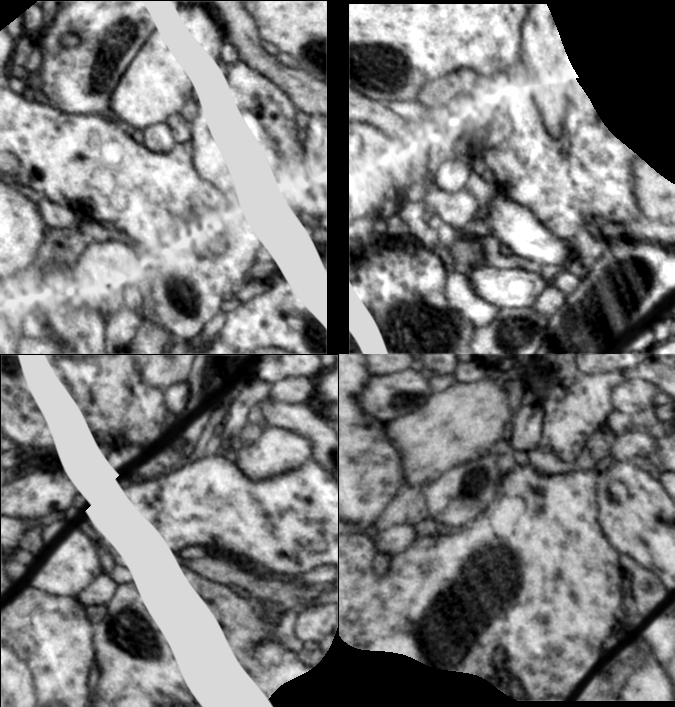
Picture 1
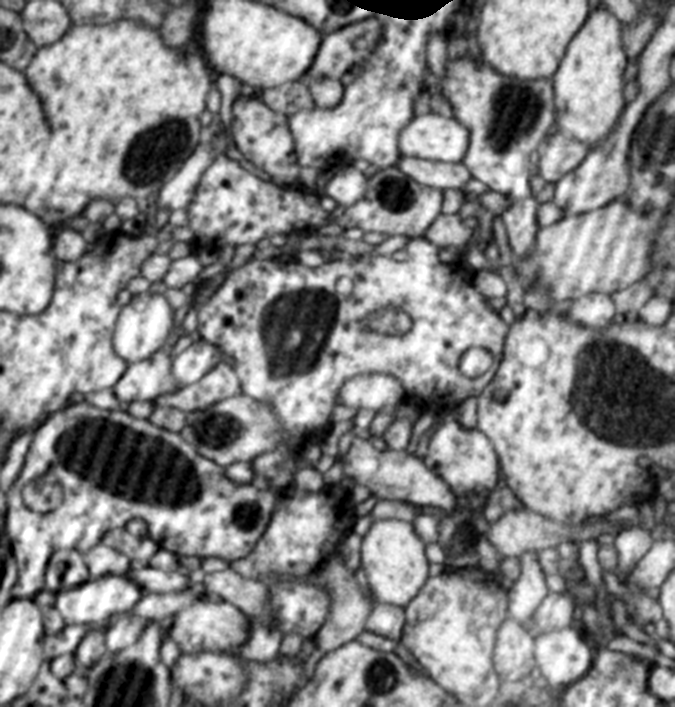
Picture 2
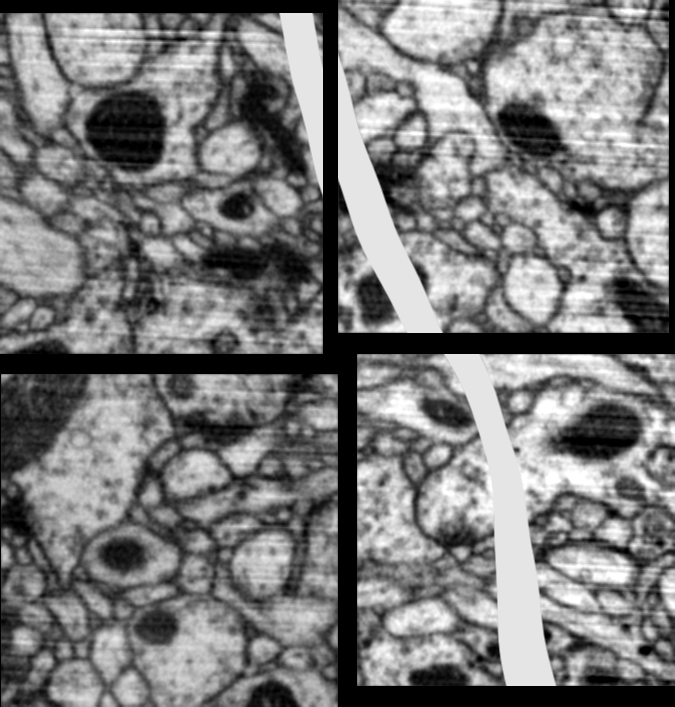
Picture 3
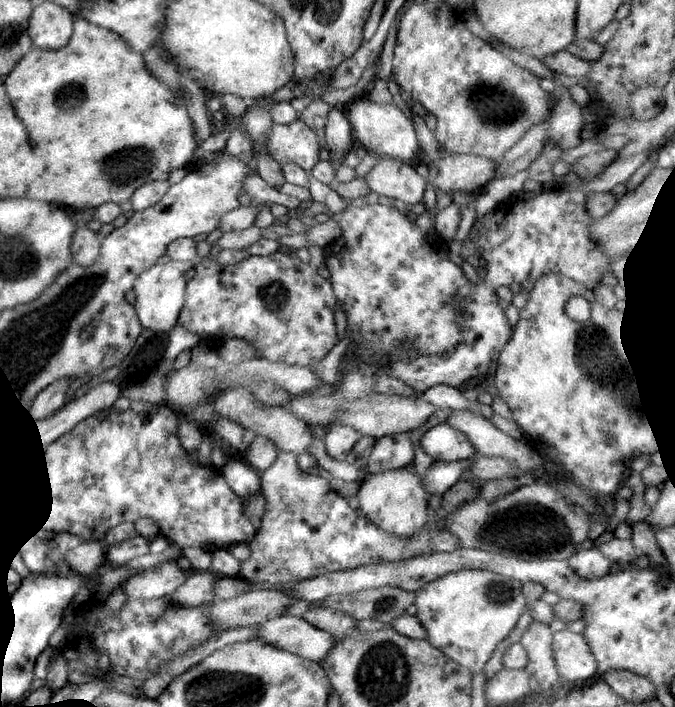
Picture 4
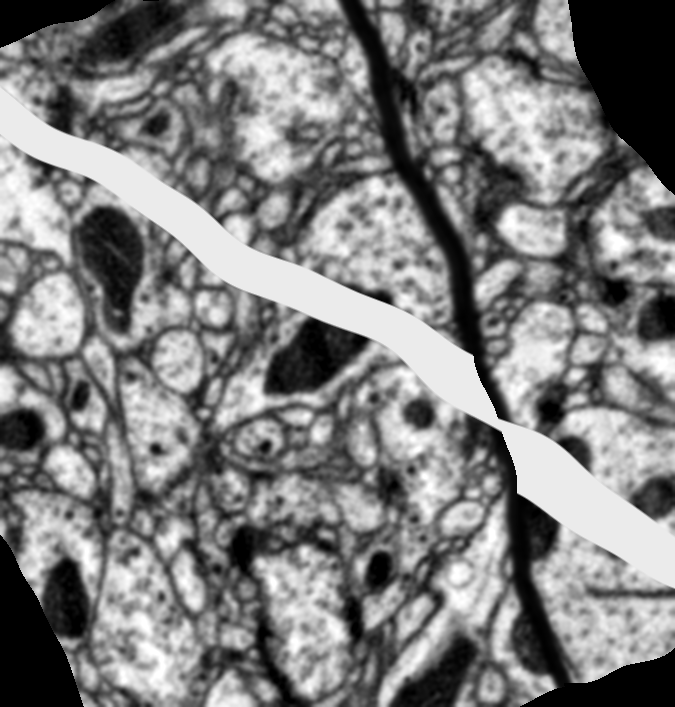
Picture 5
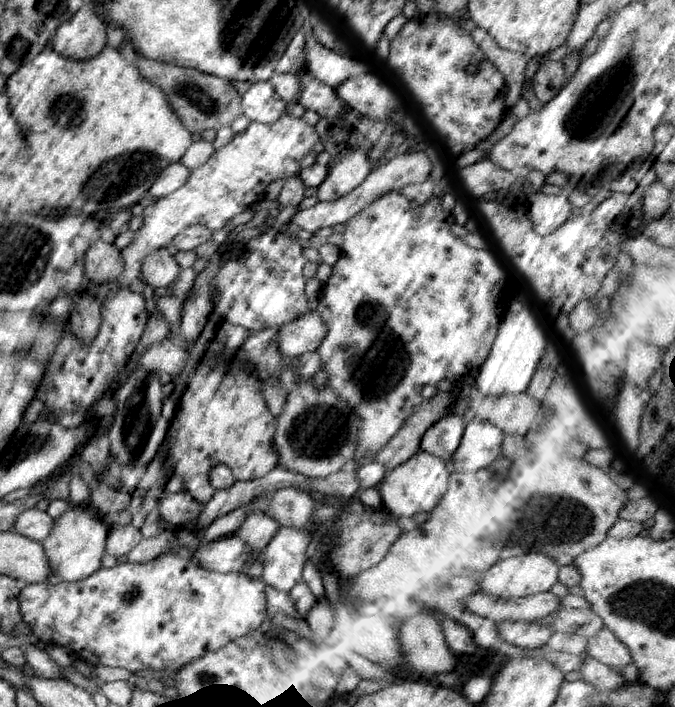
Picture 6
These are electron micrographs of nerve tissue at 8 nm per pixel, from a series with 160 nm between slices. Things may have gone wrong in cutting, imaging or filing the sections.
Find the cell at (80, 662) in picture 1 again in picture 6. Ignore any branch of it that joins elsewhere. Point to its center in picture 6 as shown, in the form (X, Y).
(532, 573)

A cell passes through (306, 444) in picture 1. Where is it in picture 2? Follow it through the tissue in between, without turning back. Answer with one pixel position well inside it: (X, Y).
(204, 626)

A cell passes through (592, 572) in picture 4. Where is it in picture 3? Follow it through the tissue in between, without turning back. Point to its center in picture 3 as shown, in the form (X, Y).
(65, 605)

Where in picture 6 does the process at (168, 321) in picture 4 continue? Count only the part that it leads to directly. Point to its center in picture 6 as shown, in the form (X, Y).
(158, 267)

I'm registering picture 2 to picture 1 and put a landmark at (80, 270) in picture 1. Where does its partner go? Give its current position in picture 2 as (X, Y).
(473, 123)

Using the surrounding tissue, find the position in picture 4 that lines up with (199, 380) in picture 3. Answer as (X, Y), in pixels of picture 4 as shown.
(463, 360)

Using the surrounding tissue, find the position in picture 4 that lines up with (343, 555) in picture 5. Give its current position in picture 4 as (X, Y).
(156, 412)

